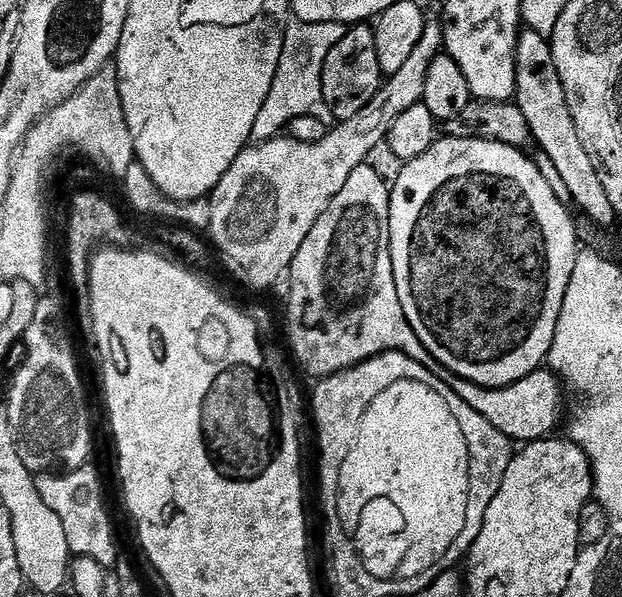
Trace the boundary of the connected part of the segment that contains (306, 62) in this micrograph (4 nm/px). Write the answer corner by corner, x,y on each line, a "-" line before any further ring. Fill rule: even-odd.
296,20
284,28
282,58
278,62
270,94
266,94
266,102
262,102
258,118
254,118
252,140
255,143
265,144
268,140
277,139
287,129
288,124
294,122
294,118
313,116
322,121
329,119
330,113
322,94
322,70
326,54
330,54
330,50
338,46
345,31
343,24
311,24
301,20

